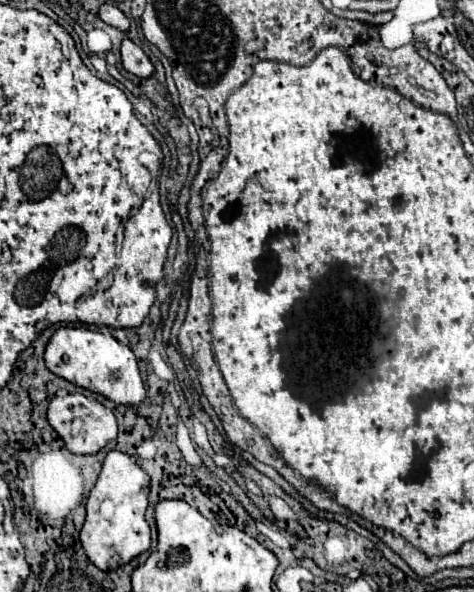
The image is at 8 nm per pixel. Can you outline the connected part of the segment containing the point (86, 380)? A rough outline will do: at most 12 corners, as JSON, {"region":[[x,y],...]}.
{"region":[[60,327],[44,361],[114,403],[146,389],[132,349],[86,327]]}

